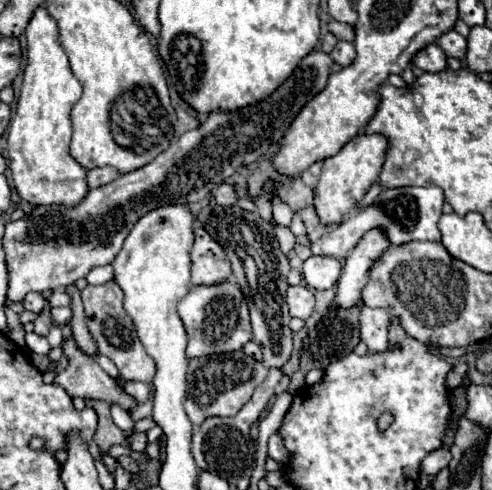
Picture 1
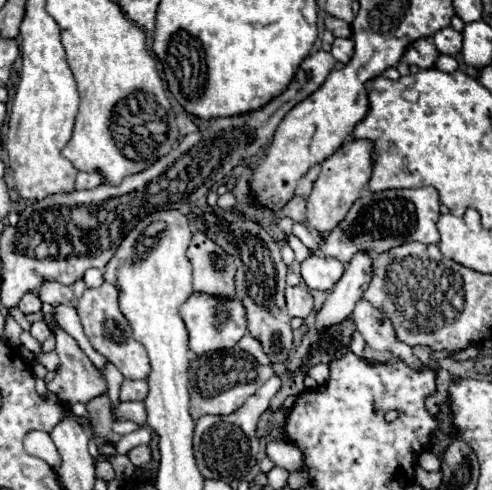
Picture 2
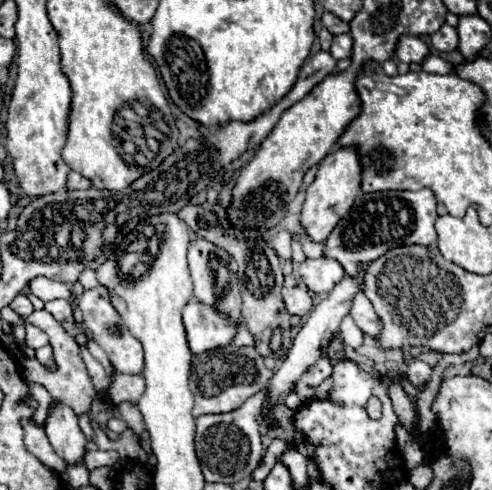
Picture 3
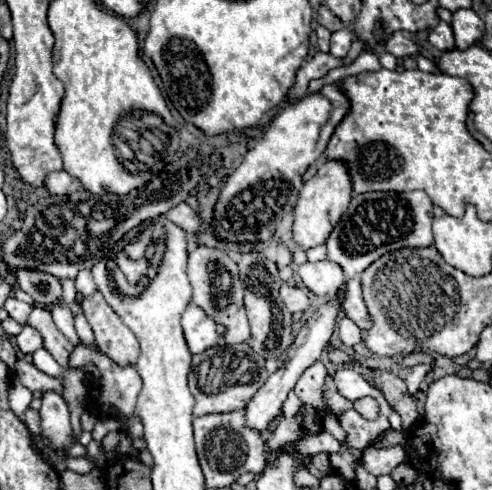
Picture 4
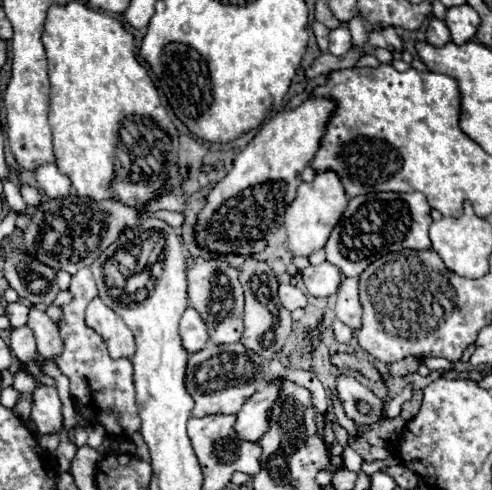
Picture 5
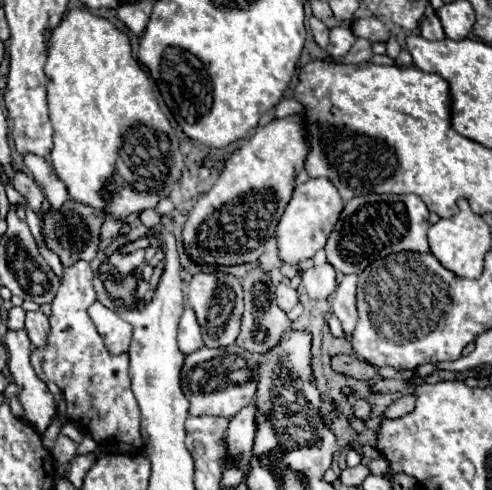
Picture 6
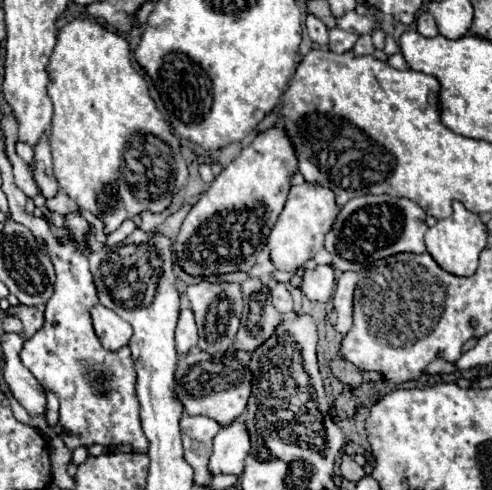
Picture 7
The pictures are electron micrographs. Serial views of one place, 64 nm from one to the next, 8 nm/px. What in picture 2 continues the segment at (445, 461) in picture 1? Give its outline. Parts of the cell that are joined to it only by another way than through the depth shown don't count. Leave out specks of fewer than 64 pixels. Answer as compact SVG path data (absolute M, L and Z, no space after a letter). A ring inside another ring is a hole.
M425 450L418 458L422 469L432 472L439 471L441 466L441 456L435 455L431 451Z

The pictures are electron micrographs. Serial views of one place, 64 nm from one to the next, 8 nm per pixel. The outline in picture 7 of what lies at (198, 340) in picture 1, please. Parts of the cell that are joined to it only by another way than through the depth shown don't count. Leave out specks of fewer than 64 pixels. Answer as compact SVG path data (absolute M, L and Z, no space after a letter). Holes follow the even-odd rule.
M184 308L176 324L176 350L180 354L186 354L190 348L196 346L196 340L198 340L198 332L196 332L192 310Z

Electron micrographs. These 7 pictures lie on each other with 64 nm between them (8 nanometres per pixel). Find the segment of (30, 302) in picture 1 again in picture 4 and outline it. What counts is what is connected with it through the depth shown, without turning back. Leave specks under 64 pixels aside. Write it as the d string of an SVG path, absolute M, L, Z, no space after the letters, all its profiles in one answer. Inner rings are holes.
M8 298L8 300L6 300L6 304L4 304L4 308L8 310L10 318L12 318L12 320L16 320L20 326L24 326L24 324L26 324L26 320L28 320L28 312L32 310L32 308L30 308L30 304L20 302L20 300L14 300L14 298Z

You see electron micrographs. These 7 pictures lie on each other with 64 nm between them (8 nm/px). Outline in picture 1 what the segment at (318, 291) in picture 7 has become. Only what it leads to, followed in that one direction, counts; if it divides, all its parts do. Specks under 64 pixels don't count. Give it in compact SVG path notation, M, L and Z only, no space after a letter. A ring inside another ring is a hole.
M310 256L308 260L304 260L302 276L304 276L304 280L306 280L306 284L310 288L328 290L340 278L340 270L342 270L342 264L336 258L330 258L330 256Z

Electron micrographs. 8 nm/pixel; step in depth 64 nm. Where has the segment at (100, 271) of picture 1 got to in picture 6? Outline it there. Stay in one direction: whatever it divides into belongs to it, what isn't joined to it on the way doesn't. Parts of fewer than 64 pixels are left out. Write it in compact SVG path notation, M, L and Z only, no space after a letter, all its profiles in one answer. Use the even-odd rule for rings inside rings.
M86 260L64 266L60 288L52 300L50 332L44 346L32 346L30 364L42 382L58 384L66 398L66 416L98 442L124 442L142 448L140 410L130 388L128 354L114 356L104 348L86 308L96 302L92 270Z

